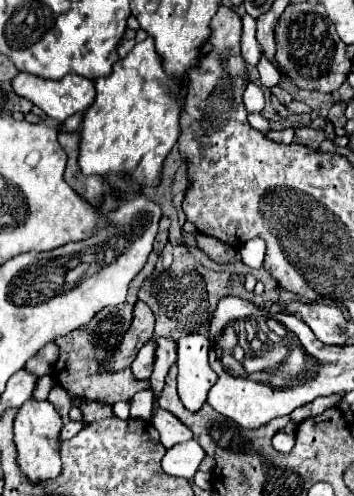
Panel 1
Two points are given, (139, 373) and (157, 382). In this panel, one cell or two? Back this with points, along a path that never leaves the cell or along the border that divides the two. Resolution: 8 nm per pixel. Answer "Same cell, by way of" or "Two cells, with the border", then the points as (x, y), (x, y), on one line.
Two cells, with the border (149, 380), (150, 375), (153, 371), (154, 353), (156, 350), (156, 346), (153, 340)

